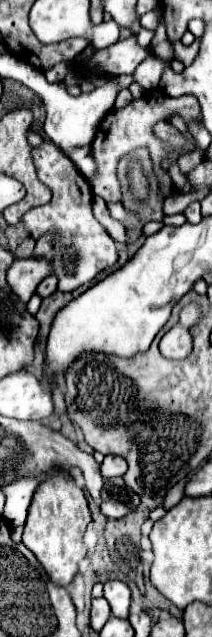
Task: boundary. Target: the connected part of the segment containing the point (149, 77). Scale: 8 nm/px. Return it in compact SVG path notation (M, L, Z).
M153 51L149 53L149 57L139 65L139 69L133 73L135 81L147 91L147 89L155 89L159 87L159 79L163 75L163 71L171 67L169 59L161 59L157 57Z

